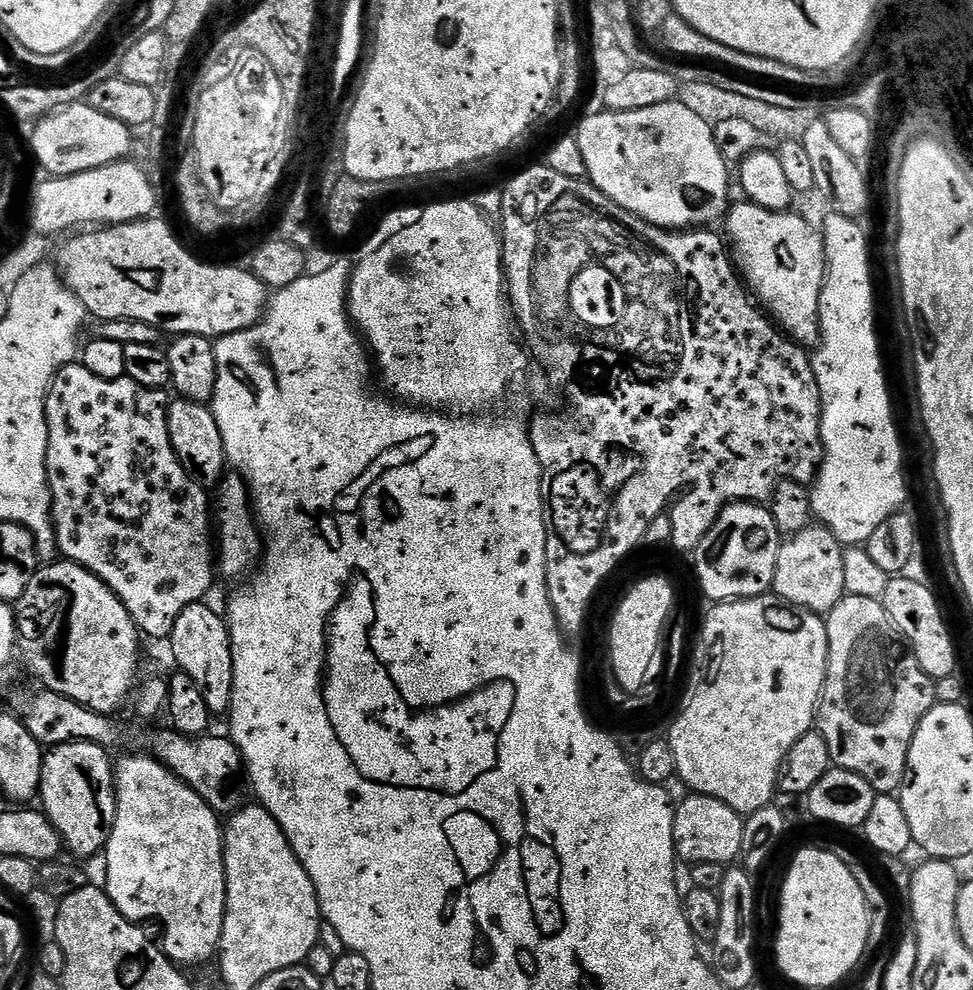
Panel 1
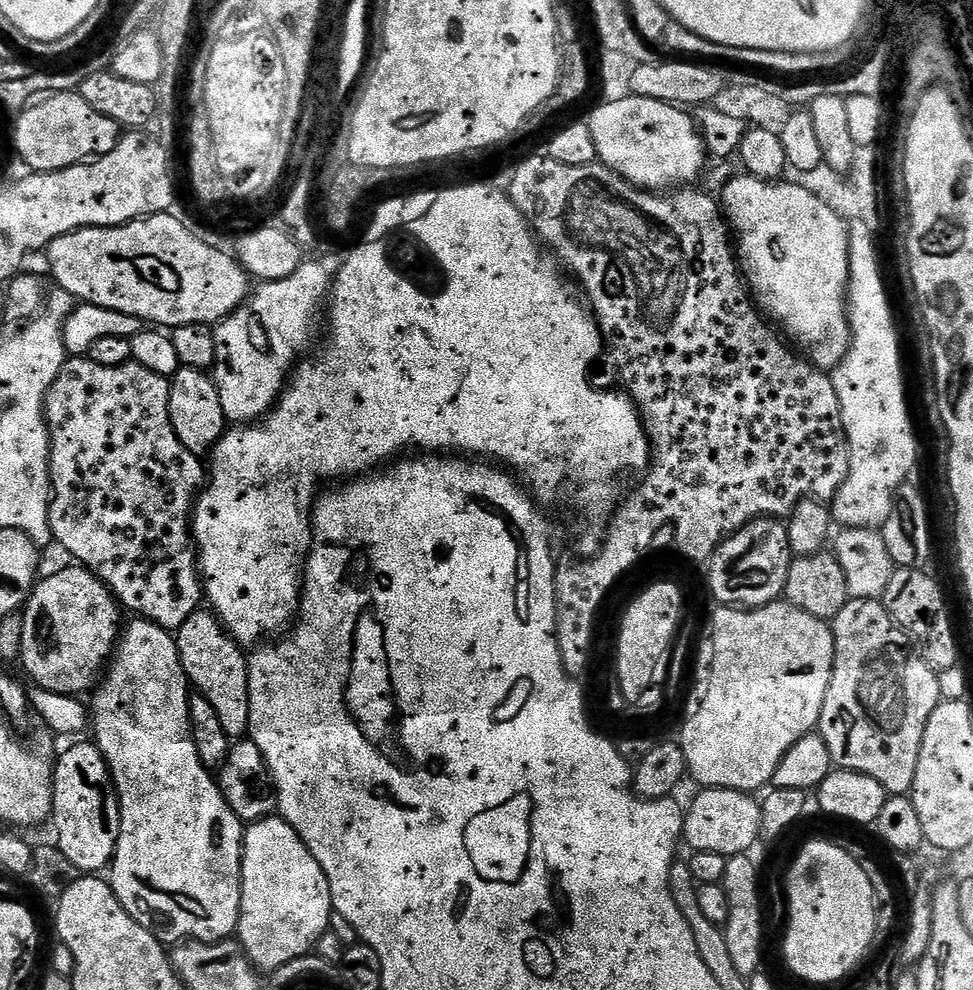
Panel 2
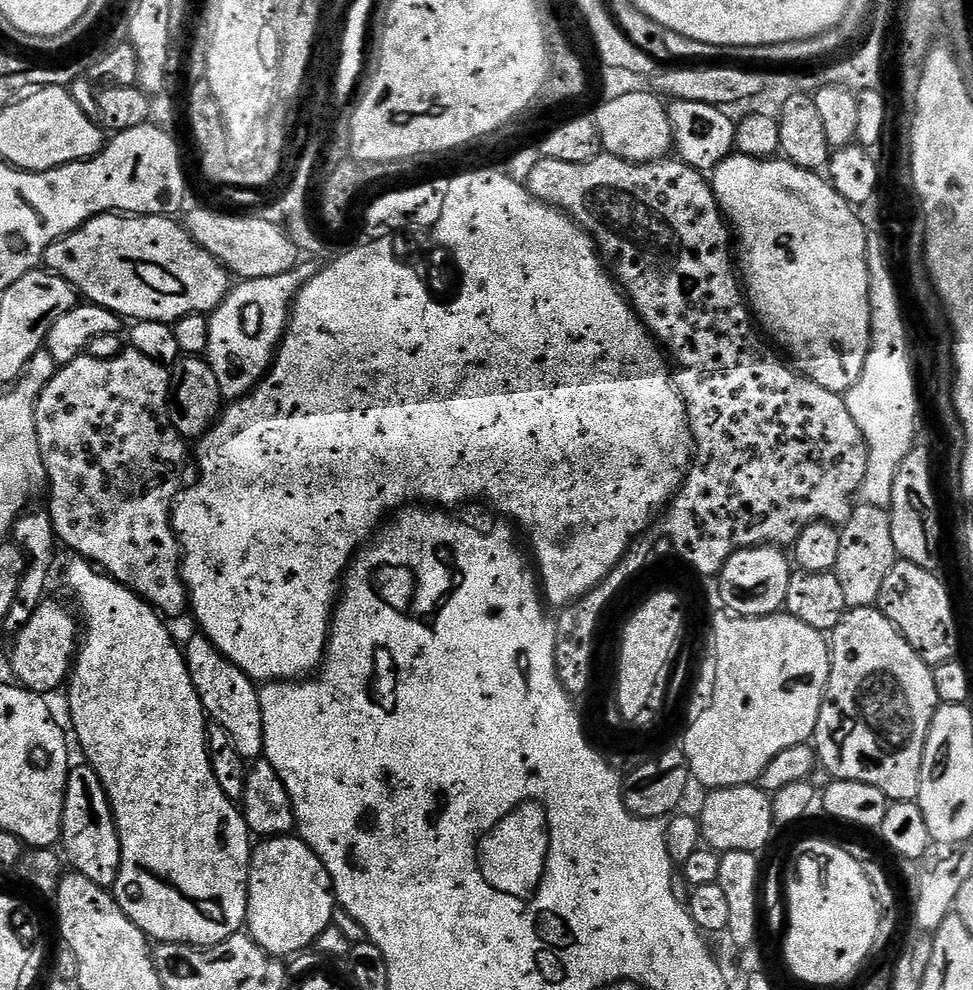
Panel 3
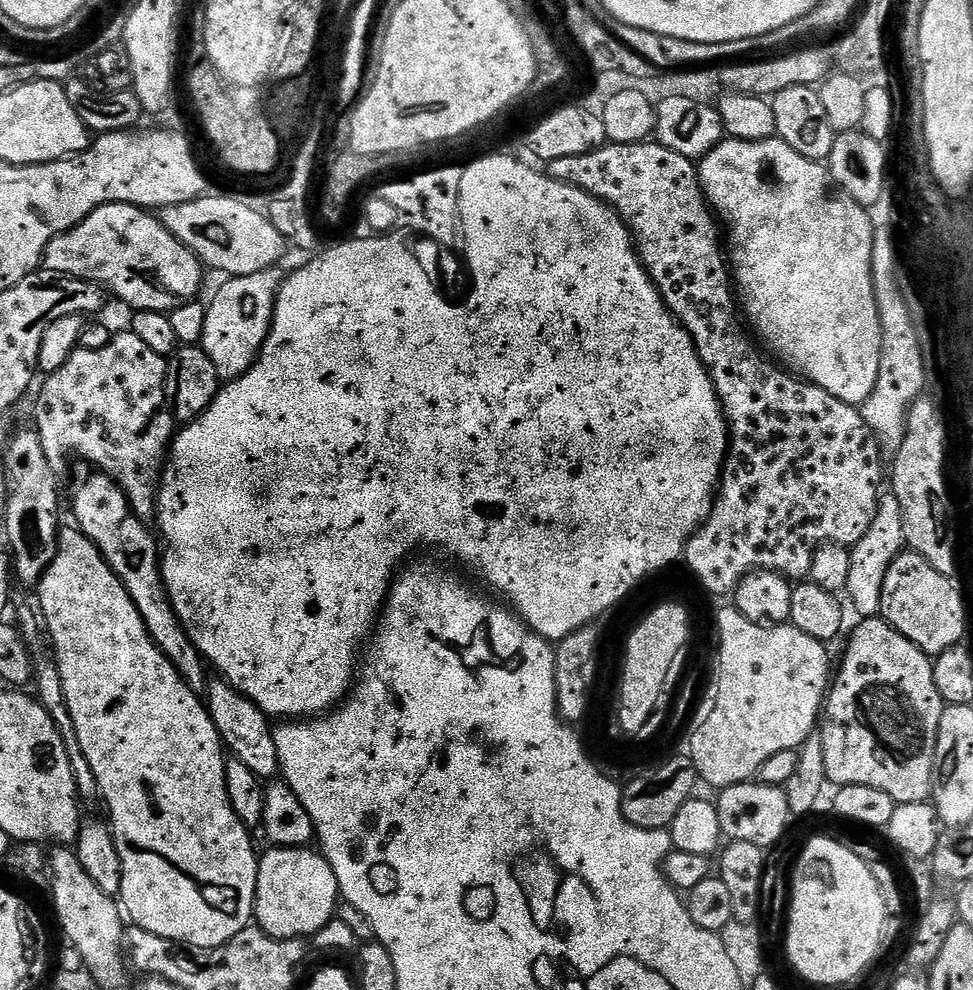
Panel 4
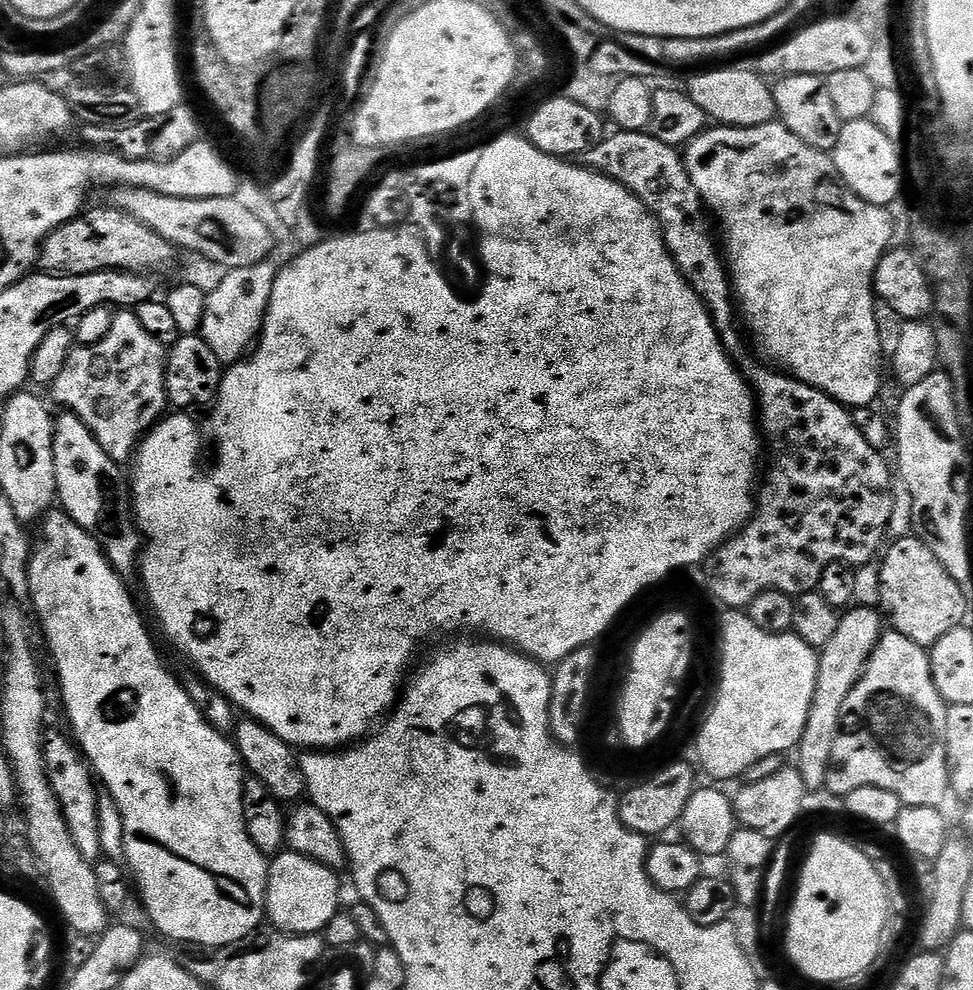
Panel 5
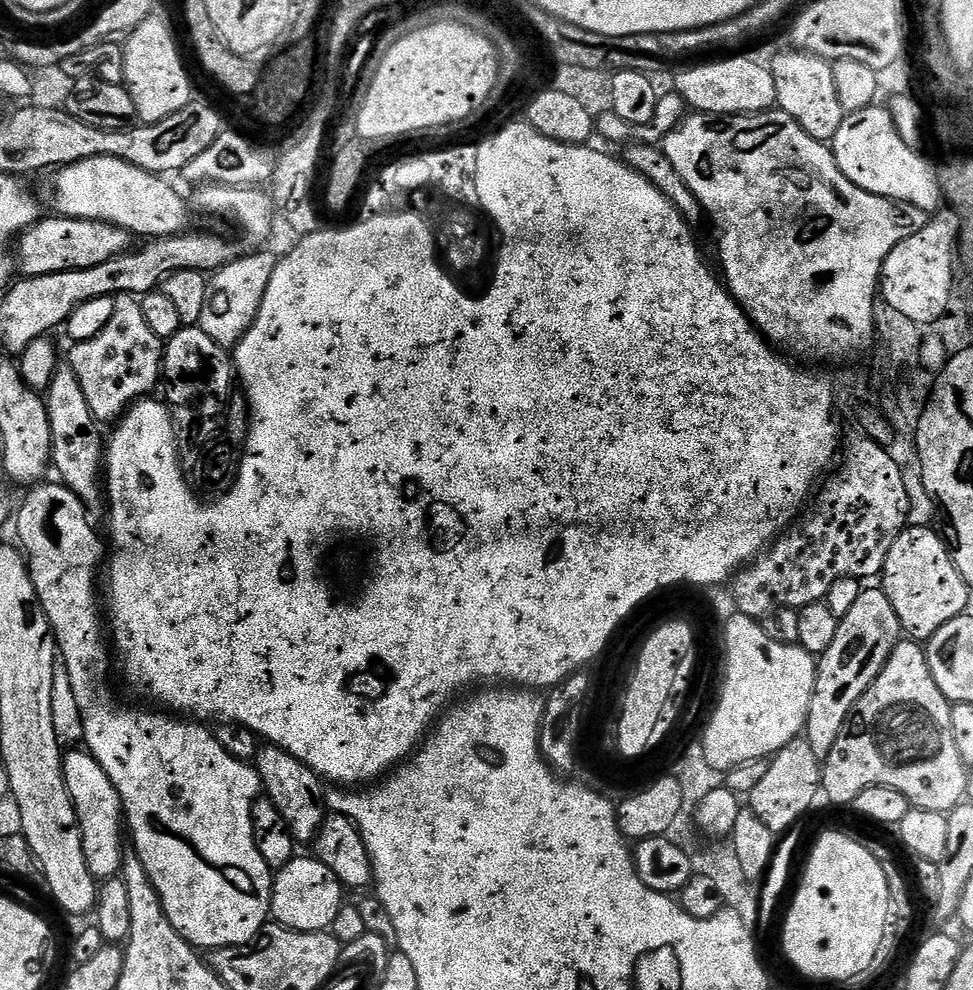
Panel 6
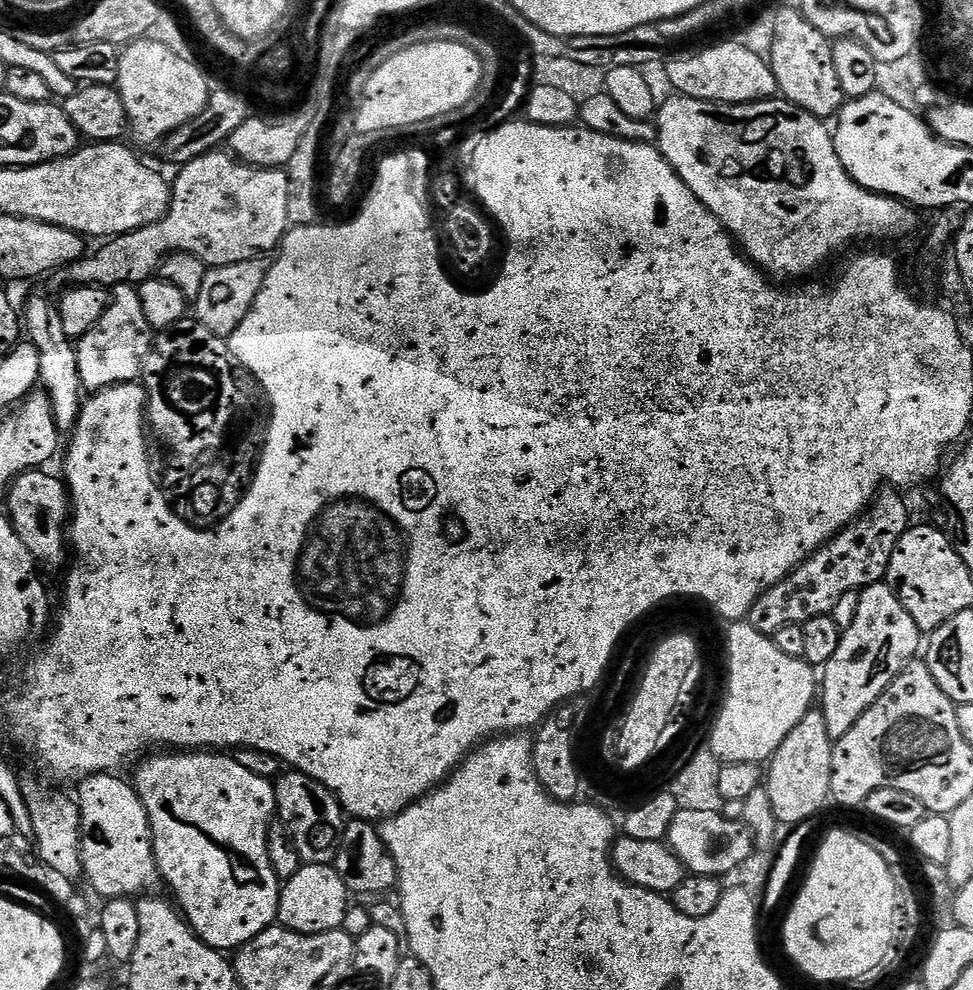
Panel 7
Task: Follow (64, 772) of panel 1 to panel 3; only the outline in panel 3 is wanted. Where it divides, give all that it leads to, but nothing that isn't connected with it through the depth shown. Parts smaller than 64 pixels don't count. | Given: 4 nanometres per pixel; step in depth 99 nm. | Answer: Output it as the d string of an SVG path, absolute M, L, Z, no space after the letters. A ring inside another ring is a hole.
M90 766L83 767L73 767L68 774L68 785L64 791L62 852L71 871L81 872L90 878L90 882L112 890L120 873L120 835L112 817L112 804L98 774Z

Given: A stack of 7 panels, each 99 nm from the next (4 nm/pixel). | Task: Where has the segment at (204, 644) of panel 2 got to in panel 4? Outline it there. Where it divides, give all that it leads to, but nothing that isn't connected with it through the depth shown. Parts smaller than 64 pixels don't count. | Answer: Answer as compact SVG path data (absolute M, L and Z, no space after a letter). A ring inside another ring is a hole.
M223 678L213 679L209 683L206 707L220 739L224 742L225 749L250 770L254 770L254 774L258 774L261 780L271 781L279 773L280 763L276 734L271 727L268 729L270 720L265 716L264 711Z

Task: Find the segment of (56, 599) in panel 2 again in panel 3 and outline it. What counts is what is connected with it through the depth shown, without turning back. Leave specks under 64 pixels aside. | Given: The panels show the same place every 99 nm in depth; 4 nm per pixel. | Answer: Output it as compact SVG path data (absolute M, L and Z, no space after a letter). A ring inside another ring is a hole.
M46 598L34 610L34 618L15 633L16 649L10 653L15 679L30 692L49 694L67 681L78 647L78 620L71 616L58 601Z

